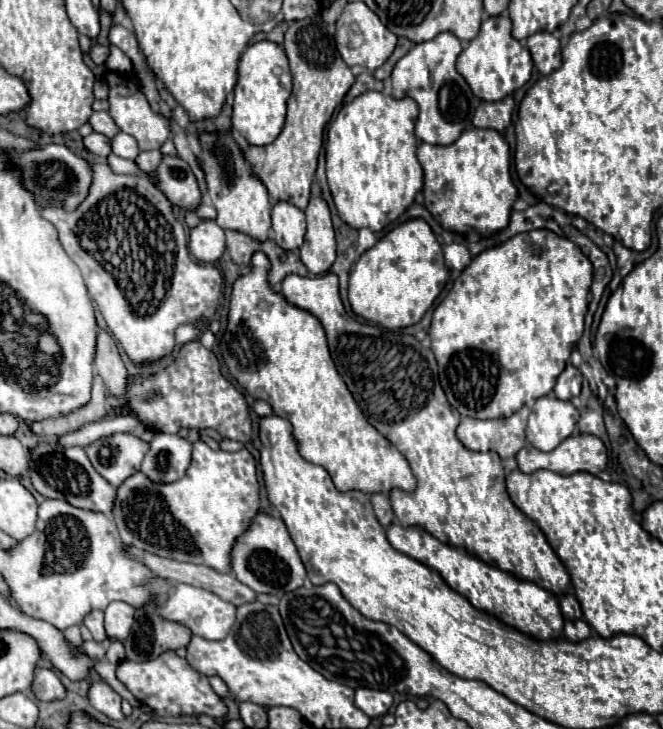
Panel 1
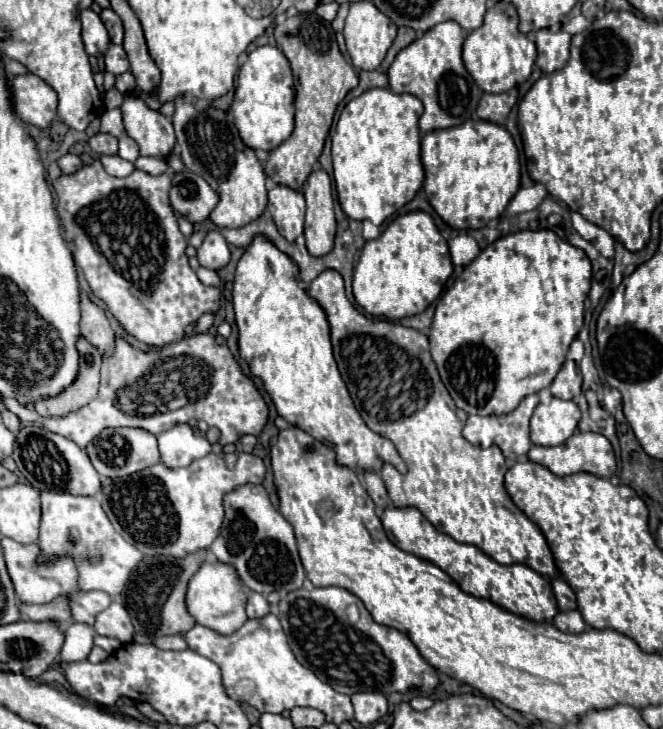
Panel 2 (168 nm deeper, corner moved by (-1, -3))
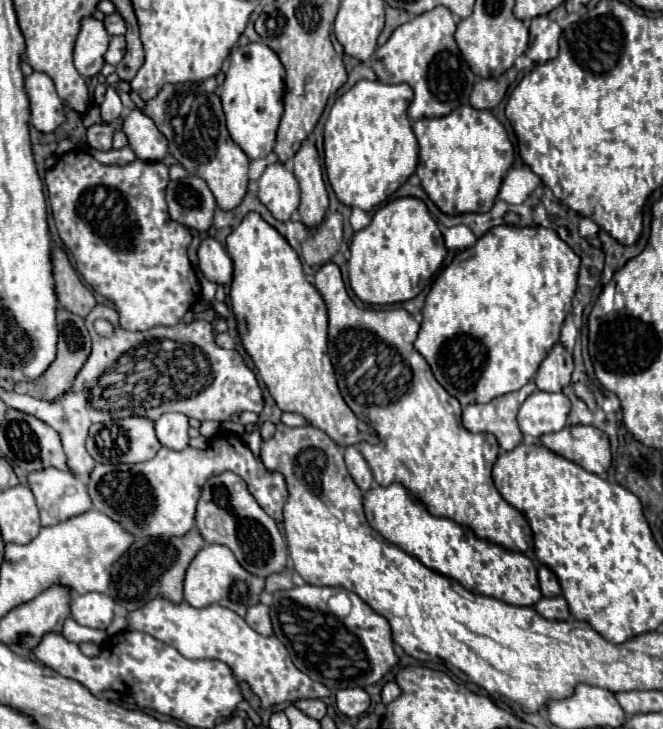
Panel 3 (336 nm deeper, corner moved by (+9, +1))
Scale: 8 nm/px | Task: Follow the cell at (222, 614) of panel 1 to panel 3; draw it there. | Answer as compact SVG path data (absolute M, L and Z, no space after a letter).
M206 544L190 562L184 578L184 600L194 608L206 608L210 604L220 604L230 608L232 612L244 616L246 608L260 600L260 592L264 588L262 578L254 578L250 572L242 570L238 560L226 546Z

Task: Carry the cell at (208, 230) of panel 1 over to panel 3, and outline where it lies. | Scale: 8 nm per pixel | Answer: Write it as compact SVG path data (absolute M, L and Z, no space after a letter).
M210 236L200 242L198 266L204 276L216 284L228 284L232 280L232 260L222 244Z

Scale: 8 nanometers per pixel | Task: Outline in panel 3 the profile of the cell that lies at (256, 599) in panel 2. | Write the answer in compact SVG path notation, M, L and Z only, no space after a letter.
M258 602L258 604L250 606L244 618L260 634L272 634L272 624L270 624L270 616L268 616L268 606L266 604Z

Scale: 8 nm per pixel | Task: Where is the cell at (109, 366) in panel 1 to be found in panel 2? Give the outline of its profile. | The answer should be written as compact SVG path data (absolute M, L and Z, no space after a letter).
M82 290L80 292L80 312L82 312L82 320L80 320L80 334L92 342L100 352L108 354L114 348L114 330L104 314L102 308L98 308L88 294Z

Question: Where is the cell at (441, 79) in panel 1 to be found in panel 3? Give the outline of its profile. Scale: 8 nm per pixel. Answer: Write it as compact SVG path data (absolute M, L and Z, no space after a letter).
M436 6L434 10L412 18L410 22L398 26L390 40L376 48L372 70L384 84L408 84L414 90L414 100L408 108L410 120L440 118L456 110L460 104L468 102L472 84L476 76L466 66L456 42L454 42L456 22L450 10Z

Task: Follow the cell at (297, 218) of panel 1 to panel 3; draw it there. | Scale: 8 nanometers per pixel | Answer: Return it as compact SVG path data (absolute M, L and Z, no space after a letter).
M280 162L270 164L258 180L258 198L276 220L288 222L300 202L300 188L292 170Z

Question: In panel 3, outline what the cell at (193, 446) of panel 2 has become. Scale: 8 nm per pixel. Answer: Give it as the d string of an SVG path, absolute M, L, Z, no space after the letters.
M178 412L162 414L156 420L156 438L168 450L174 450L174 452L184 450L190 442L190 438L188 438L188 418L184 414L178 414Z

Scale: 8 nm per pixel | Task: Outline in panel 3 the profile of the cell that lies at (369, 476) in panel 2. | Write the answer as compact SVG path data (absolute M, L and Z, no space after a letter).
M348 446L344 450L344 460L346 460L346 466L348 466L348 472L350 476L354 478L356 486L362 490L362 492L368 492L374 484L374 478L372 478L372 472L368 468L368 462L364 460L364 456L354 448L354 446Z

